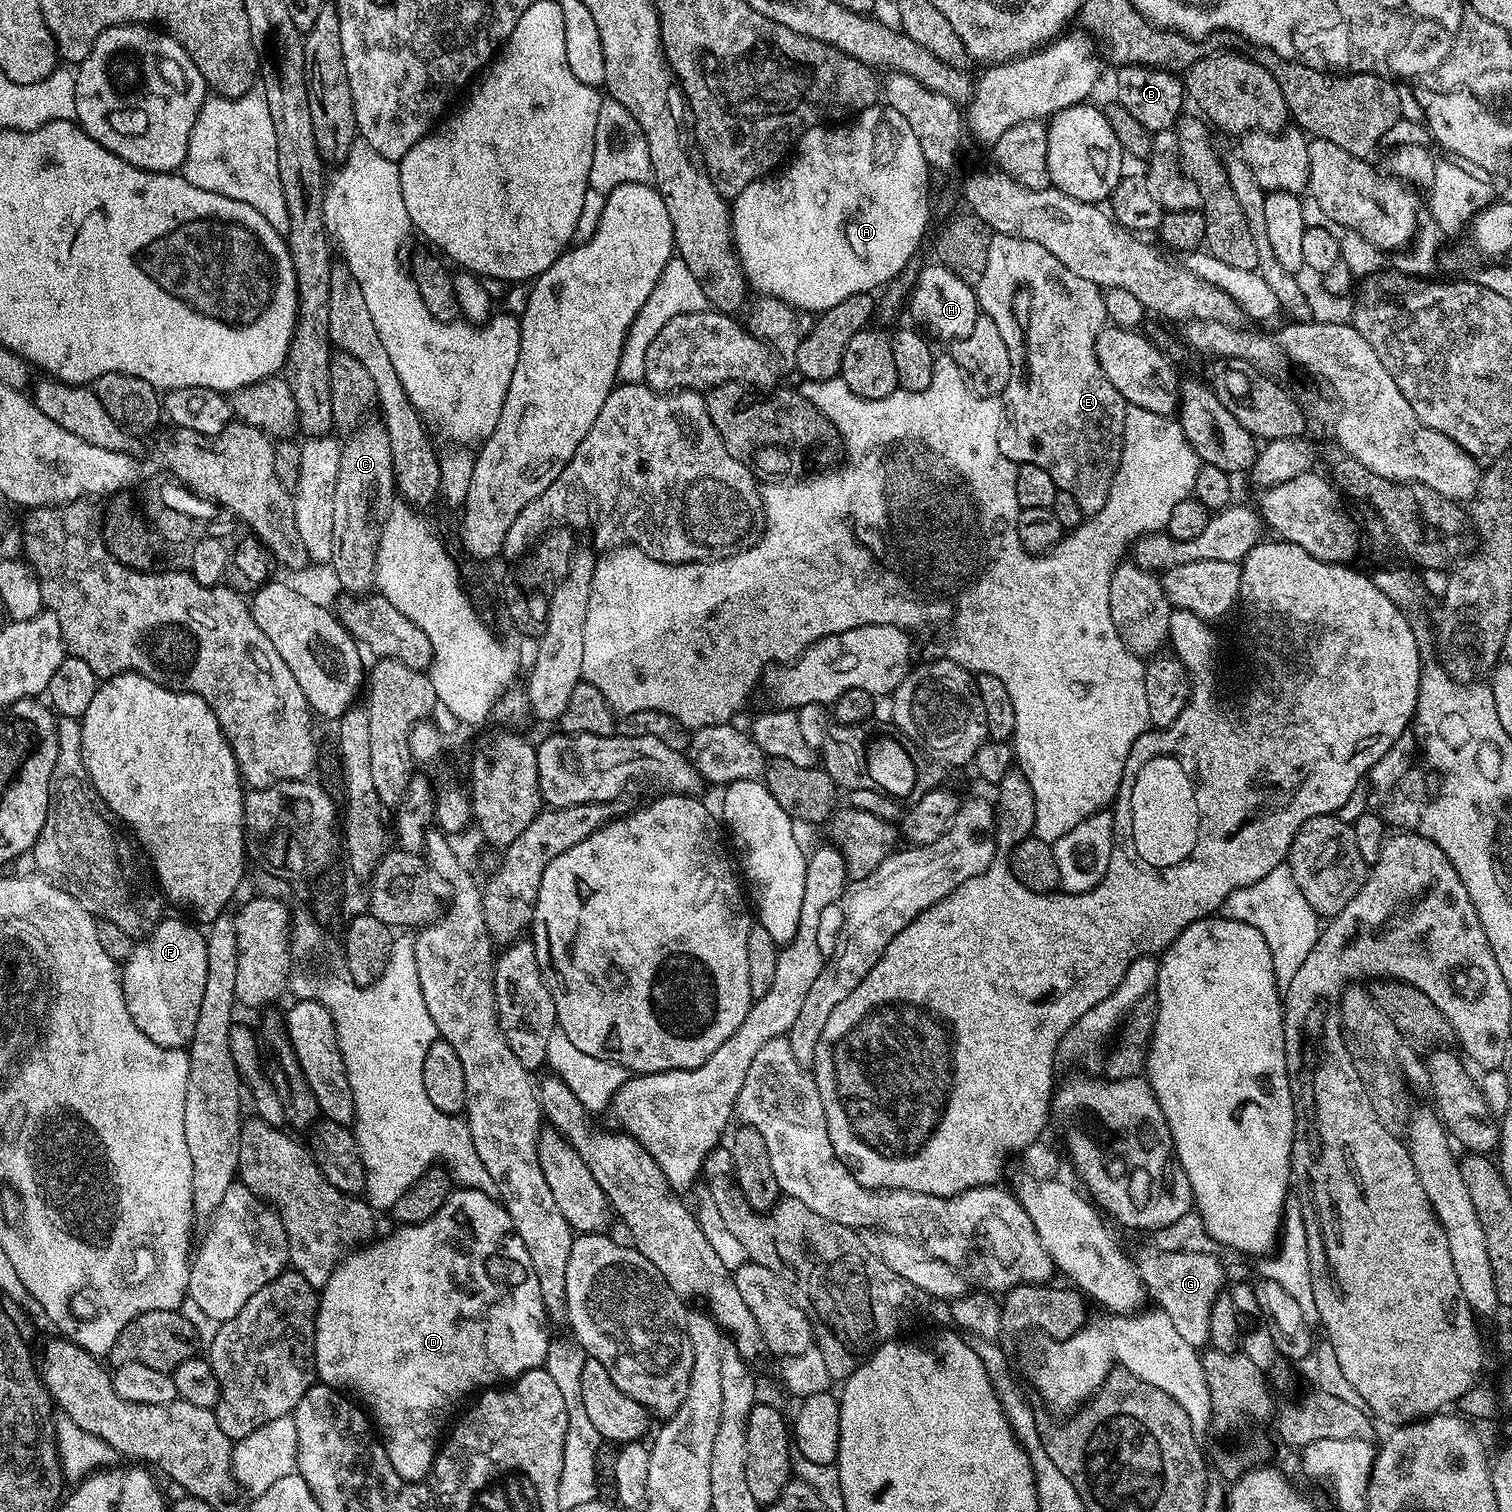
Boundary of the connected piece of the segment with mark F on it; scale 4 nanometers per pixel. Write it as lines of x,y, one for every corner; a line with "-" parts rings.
171,918
161,920
133,947
130,958
122,964
120,985
124,1008
130,1010
132,1024
158,1046
187,1049
194,1034
194,1022
198,1022
198,1006
202,1006
202,990
206,990
206,936
192,924

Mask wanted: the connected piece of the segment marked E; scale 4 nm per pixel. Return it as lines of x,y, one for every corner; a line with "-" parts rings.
999,234
993,235
990,251
986,254
986,271
983,272
982,278
974,287
981,313
989,316
994,322
994,326
998,326
998,334
1002,334
1002,342
1006,342
1006,350
1010,358
1010,380
1002,393
1007,422
1000,425
998,433
998,446
1002,450
1002,454
1006,454
1006,458
1010,458
1017,466
1022,464
1042,466
1042,470
1046,470
1046,474
1050,474
1050,478
1054,478
1057,489
1072,495
1074,502
1078,502
1078,506
1082,506
1085,517
1098,514
1098,510
1102,510
1102,506
1106,506
1106,498
1110,494
1114,474
1120,465
1120,455
1124,445
1126,410
1128,409
1128,404
1122,398
1122,394
1118,394
1118,390
1114,390
1110,378
1106,378
1106,374
1102,374
1102,366
1098,362
1096,353
1096,339
1108,320
1104,305
1104,292
1099,284
1086,282
1086,278
1078,278
1078,274
1074,274
1074,270
1066,270
1066,266
1062,266
1062,262
1058,262
1058,258
1054,258
1054,254
1050,254
1050,250
1038,246
1038,242
1026,242
1026,238

